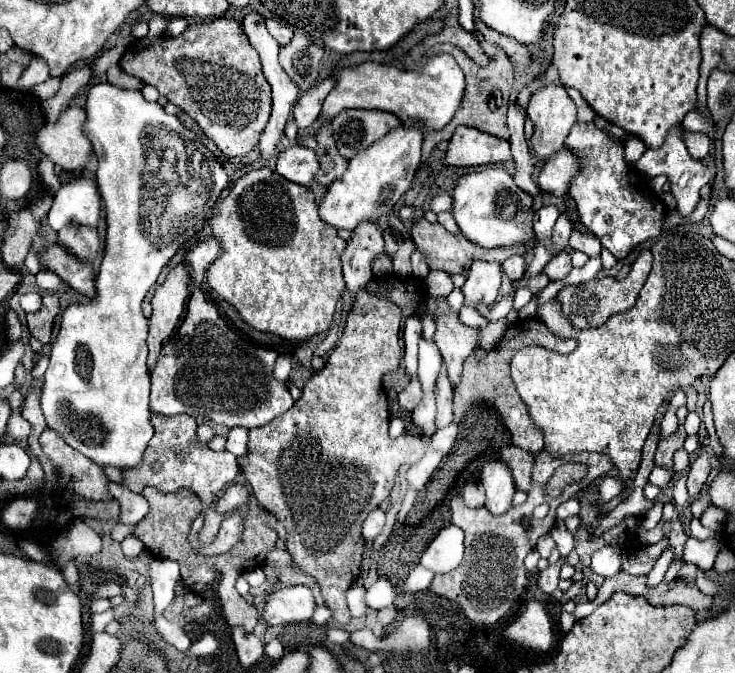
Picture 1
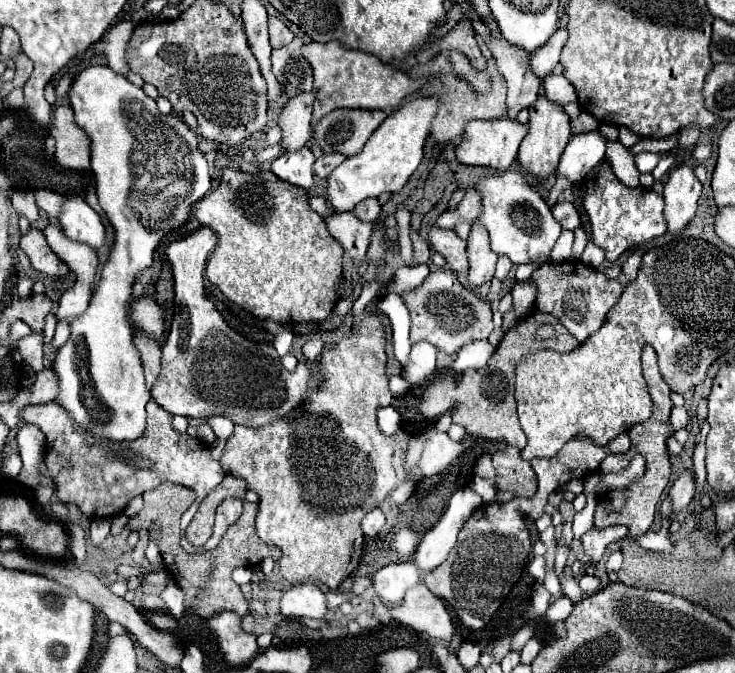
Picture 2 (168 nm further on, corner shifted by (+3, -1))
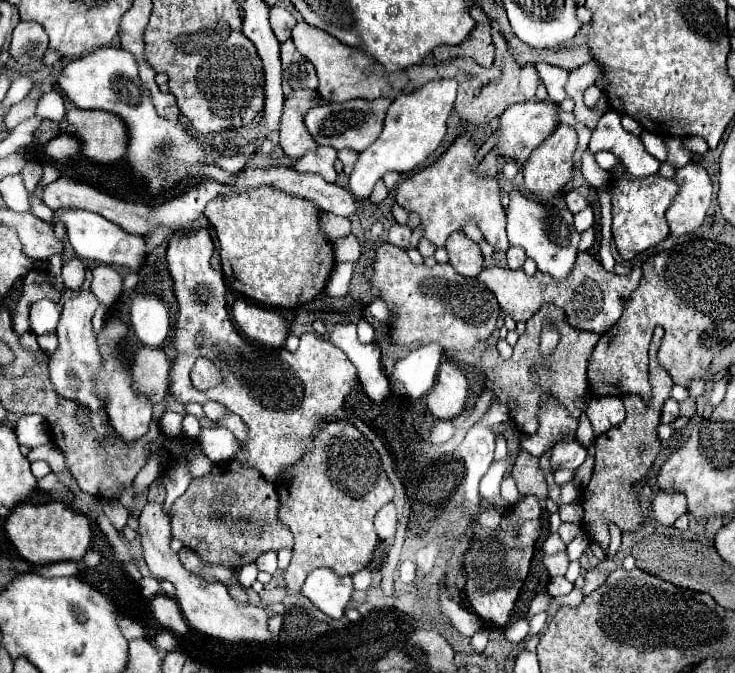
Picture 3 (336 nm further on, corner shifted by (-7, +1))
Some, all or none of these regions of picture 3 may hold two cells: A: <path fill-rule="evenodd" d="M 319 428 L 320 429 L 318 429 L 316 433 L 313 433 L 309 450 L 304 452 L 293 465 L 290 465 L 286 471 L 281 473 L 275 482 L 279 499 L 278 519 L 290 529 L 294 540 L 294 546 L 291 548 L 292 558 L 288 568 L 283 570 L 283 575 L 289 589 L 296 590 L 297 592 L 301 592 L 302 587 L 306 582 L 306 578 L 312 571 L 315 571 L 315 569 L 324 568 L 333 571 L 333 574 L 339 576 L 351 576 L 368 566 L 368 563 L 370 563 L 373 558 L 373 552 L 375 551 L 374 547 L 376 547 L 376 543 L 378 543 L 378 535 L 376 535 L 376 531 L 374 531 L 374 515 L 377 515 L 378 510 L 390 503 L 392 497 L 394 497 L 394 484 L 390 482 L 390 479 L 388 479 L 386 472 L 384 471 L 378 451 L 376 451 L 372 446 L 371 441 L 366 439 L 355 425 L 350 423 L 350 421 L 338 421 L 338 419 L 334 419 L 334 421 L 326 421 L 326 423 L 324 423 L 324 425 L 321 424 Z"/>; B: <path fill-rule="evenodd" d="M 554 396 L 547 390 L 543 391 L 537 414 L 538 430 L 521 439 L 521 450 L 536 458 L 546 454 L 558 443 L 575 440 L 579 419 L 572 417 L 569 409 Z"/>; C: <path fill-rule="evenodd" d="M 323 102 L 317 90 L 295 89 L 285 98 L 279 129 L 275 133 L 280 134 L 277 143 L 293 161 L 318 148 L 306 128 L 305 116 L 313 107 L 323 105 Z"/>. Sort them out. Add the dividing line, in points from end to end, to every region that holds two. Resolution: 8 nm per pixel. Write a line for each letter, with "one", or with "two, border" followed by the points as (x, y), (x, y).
A: one
B: one
C: one

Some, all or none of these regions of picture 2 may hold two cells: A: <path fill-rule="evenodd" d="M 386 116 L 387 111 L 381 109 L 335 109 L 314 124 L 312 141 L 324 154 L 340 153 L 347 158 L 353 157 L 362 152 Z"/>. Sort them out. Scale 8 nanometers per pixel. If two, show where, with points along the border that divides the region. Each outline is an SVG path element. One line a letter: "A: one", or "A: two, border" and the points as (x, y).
A: one

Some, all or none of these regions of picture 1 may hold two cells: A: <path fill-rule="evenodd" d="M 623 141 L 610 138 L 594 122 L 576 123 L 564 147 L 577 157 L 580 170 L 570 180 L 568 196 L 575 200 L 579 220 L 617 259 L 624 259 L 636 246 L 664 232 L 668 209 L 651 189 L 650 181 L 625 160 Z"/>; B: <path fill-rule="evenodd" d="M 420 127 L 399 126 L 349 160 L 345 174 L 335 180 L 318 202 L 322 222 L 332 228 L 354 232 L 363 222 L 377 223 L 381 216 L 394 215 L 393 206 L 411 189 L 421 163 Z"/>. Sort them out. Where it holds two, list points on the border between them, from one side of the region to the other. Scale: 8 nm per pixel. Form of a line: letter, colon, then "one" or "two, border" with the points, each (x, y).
A: one
B: one

